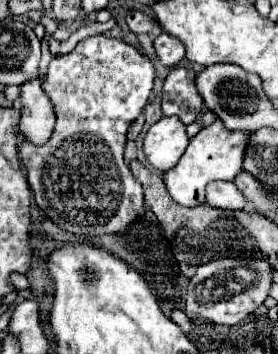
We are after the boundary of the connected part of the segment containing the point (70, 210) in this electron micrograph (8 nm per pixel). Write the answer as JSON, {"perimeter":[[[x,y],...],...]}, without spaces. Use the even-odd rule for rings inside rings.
{"perimeter":[[[103,34],[89,36],[81,40],[69,54],[51,60],[41,88],[53,104],[57,124],[51,138],[43,146],[35,146],[23,140],[19,146],[19,156],[27,170],[27,182],[35,194],[37,206],[59,228],[79,236],[117,234],[145,212],[143,190],[123,162],[123,146],[129,126],[137,120],[147,104],[153,88],[153,78],[153,62],[147,56],[143,56],[123,40],[107,38]]]}

